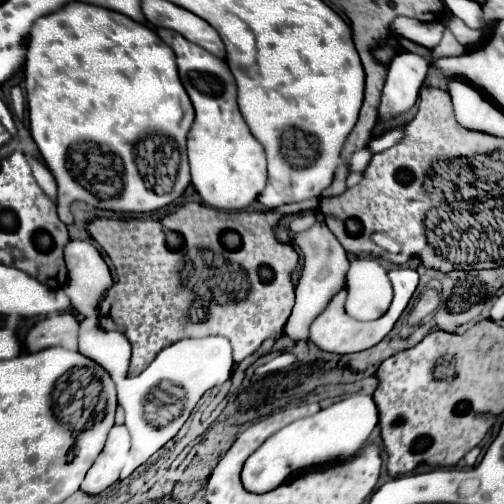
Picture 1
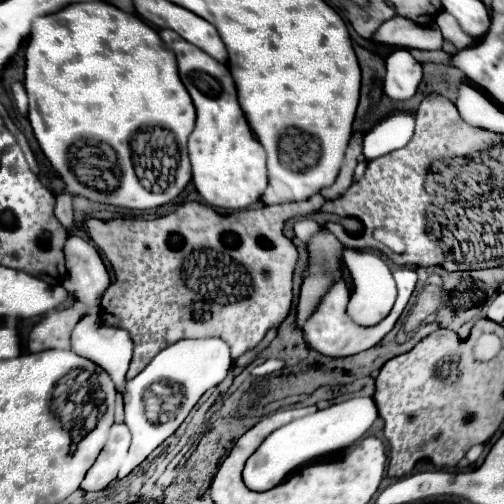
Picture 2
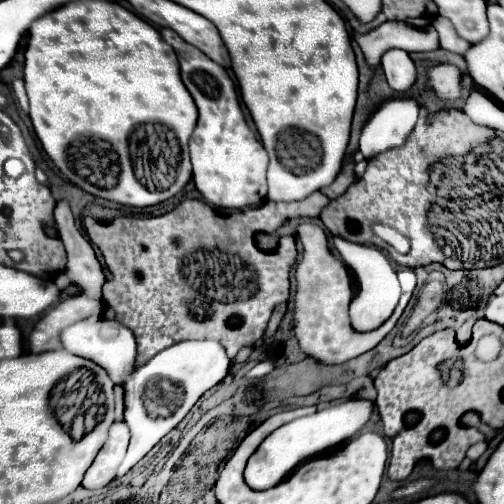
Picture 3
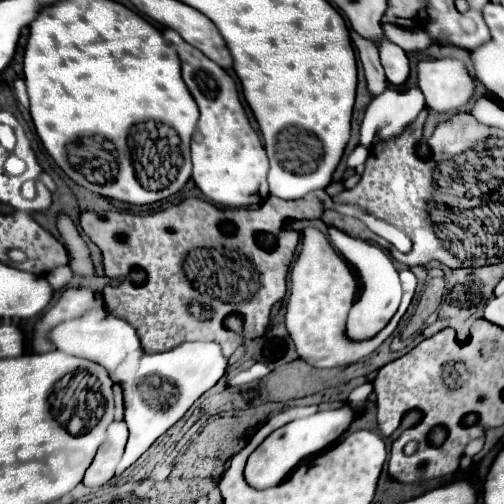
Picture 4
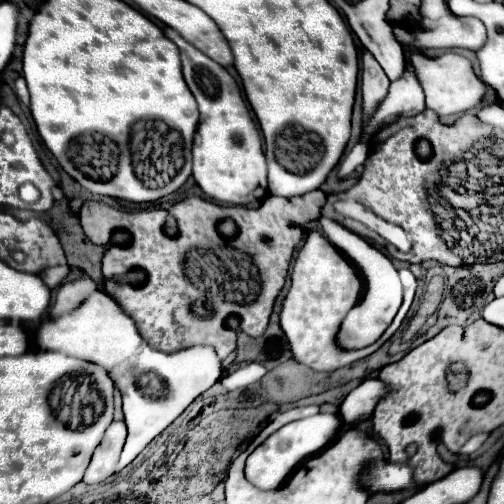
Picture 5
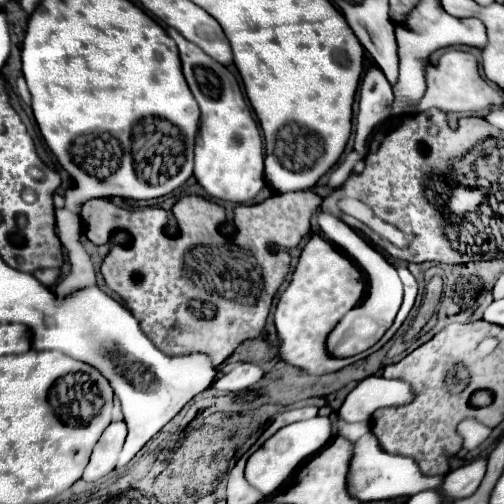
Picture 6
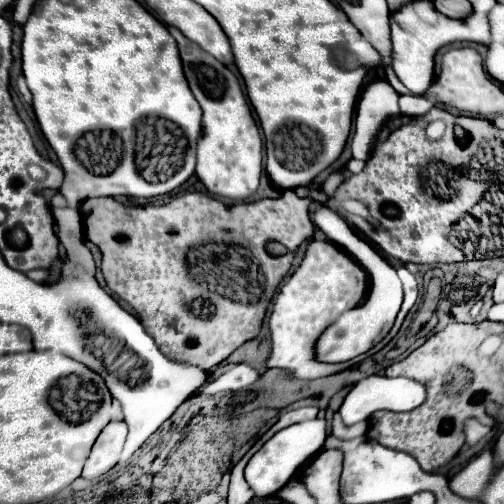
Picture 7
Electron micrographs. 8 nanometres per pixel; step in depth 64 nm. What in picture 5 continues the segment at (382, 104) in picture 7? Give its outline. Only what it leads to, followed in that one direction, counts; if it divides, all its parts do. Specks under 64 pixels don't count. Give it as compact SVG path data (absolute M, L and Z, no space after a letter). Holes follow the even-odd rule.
M362 48L362 94L364 94L364 120L374 112L378 102L388 94L390 80L370 54L370 50Z

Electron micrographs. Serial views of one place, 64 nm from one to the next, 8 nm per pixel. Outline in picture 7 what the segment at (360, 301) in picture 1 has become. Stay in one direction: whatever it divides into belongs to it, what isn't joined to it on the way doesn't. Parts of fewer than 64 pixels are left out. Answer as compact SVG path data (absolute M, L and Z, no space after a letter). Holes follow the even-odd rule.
M326 206L318 208L314 214L314 222L328 236L328 240L342 246L370 274L370 280L372 280L372 288L370 288L370 294L368 294L364 306L356 306L356 308L344 312L332 326L328 326L324 330L324 334L320 336L320 340L316 344L318 360L346 362L346 360L352 360L352 358L368 352L376 342L380 342L390 332L390 328L396 320L396 314L400 310L400 304L402 304L402 282L400 282L396 270L368 242L358 238L356 232L332 210L328 210Z

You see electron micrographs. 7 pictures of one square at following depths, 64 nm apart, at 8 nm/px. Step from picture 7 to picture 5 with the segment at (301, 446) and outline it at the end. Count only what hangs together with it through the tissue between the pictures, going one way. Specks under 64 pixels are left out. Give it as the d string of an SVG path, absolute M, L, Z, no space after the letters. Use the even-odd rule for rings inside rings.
M316 414L310 418L302 418L296 422L290 422L276 430L272 436L268 436L246 460L246 480L254 484L260 490L274 490L284 484L288 474L308 456L320 452L326 448L336 434L342 428L342 416L340 414Z

